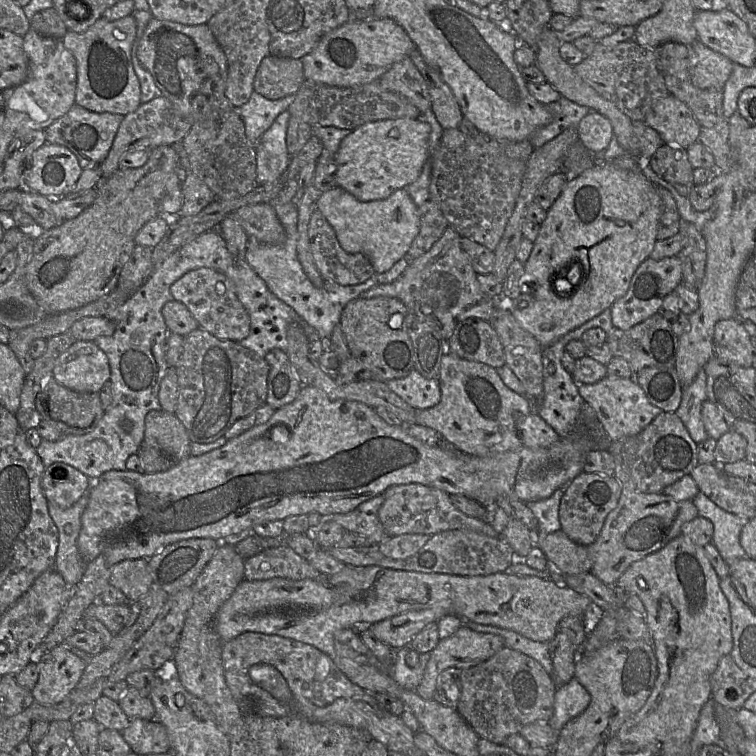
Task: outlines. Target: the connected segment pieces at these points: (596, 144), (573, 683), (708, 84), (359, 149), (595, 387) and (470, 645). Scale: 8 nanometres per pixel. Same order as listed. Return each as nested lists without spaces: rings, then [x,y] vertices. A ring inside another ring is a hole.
[[[594,110],[580,121],[577,132],[578,140],[592,152],[603,152],[614,137],[609,119]]]
[[[574,676],[569,682],[556,688],[554,712],[548,723],[559,733],[570,720],[585,711],[590,701],[590,694]]]
[[[699,40],[690,46],[690,77],[700,89],[723,90],[734,63]]]
[[[388,119],[366,123],[348,134],[333,155],[335,164],[334,179],[337,186],[352,194],[362,202],[381,200],[395,190],[404,189],[420,175],[427,156],[430,126],[420,119]]]
[[[605,377],[594,384],[579,384],[578,391],[593,411],[596,422],[607,437],[615,442],[644,430],[662,410],[654,406],[643,389],[632,378]]]
[[[462,625],[453,635],[440,639],[437,646],[430,652],[423,678],[415,691],[424,700],[433,700],[438,677],[445,669],[455,667],[463,670],[473,667],[491,658],[504,646],[504,641],[500,636],[477,632]]]

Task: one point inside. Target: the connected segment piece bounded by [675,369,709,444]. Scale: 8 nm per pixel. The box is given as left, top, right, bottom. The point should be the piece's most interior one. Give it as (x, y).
(694, 395)

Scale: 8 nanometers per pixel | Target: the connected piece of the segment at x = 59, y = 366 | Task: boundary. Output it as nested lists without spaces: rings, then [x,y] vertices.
[[[76,340],[58,357],[53,378],[73,391],[98,393],[110,378],[108,357],[94,341]]]

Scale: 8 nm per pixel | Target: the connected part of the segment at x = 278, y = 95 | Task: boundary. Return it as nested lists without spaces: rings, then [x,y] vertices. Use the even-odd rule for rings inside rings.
[[[269,54],[257,69],[253,89],[270,100],[278,100],[296,95],[304,81],[301,59]]]

